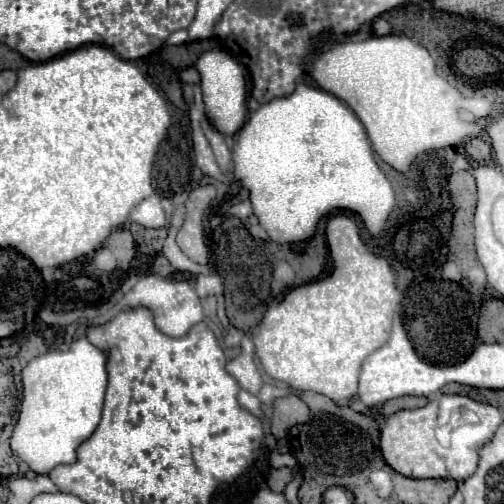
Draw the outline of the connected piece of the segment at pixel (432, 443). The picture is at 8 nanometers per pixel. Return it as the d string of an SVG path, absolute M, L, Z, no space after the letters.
M452 396L452 436L440 436L440 402L428 402L422 408L400 410L386 418L380 430L380 450L384 462L408 478L454 478L456 482L472 476L478 464L478 450L492 438L502 424L500 410L490 404L474 402L468 396Z

